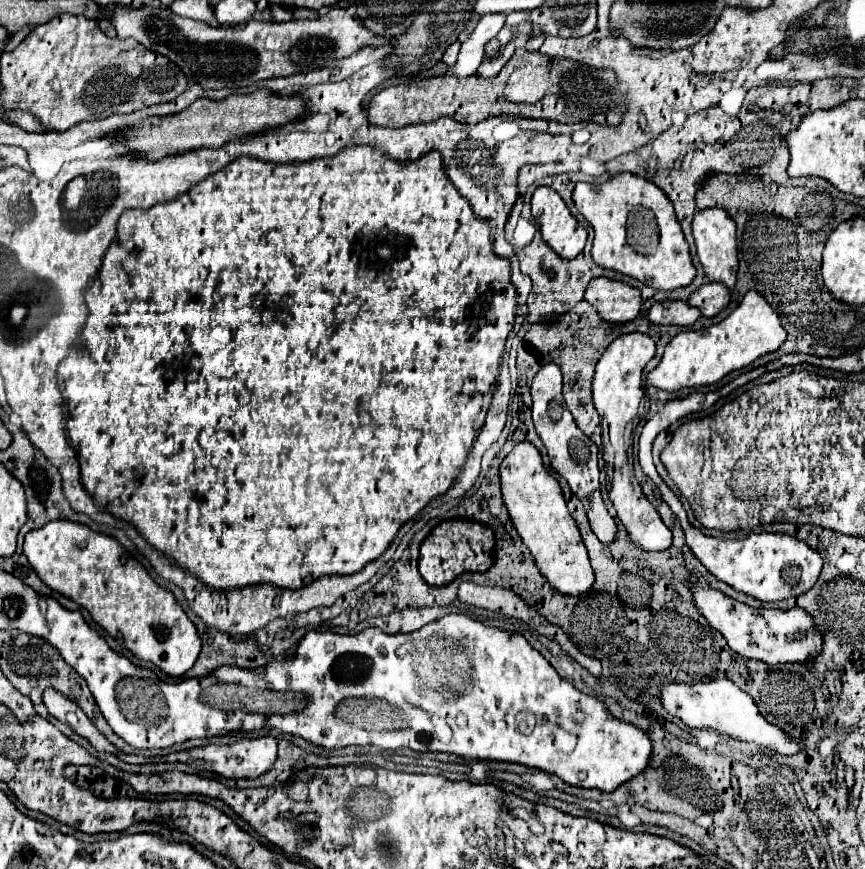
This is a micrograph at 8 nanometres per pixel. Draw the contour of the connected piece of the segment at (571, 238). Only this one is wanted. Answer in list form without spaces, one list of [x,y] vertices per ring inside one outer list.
[[[538,186],[530,200],[532,218],[540,226],[544,242],[562,258],[576,258],[586,244],[586,230],[570,214],[564,200],[548,186]]]

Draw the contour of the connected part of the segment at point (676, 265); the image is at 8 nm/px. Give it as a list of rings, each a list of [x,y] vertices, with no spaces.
[[[620,172],[602,184],[578,182],[572,200],[594,228],[592,258],[598,266],[632,276],[660,290],[682,288],[694,280],[696,268],[692,266],[690,248],[682,238],[672,202],[656,184],[642,176]]]

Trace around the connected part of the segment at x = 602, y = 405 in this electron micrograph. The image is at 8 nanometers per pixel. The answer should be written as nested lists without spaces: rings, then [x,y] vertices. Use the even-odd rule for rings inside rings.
[[[642,332],[622,334],[616,340],[612,340],[610,346],[600,356],[596,364],[596,372],[594,372],[594,382],[592,382],[592,400],[594,400],[594,408],[600,414],[602,450],[604,450],[604,460],[606,460],[606,472],[610,478],[608,494],[618,512],[620,522],[624,524],[628,532],[630,542],[642,548],[644,552],[666,550],[672,544],[672,532],[660,520],[650,500],[642,494],[642,488],[632,468],[634,428],[646,416],[640,412],[642,412],[644,402],[648,400],[646,388],[642,384],[642,370],[654,354],[656,354],[656,344],[648,334],[642,334]]]

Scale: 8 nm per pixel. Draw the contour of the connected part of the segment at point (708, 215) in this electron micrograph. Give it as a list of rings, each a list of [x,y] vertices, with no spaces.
[[[706,208],[698,210],[692,220],[692,234],[696,240],[698,260],[710,282],[722,282],[730,290],[736,284],[738,272],[738,246],[736,246],[736,224],[722,208]]]

